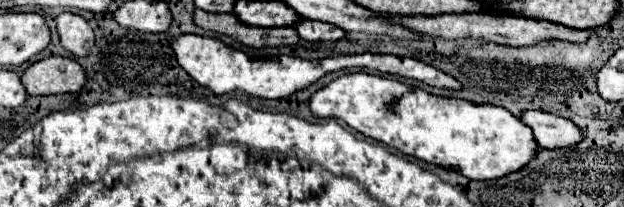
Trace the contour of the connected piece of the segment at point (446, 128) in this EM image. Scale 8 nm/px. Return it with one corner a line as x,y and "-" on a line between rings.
346,74
318,90
310,100
318,118
336,118
366,138
398,148
402,154
456,170
472,180
496,180
524,168
538,152
532,128
506,108
472,104
426,94
422,88
374,74

